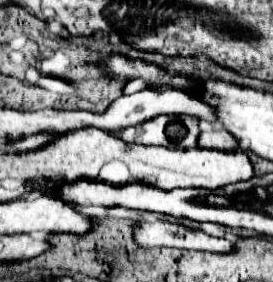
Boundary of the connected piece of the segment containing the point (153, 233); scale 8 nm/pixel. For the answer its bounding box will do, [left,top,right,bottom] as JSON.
[134,220,236,254]

